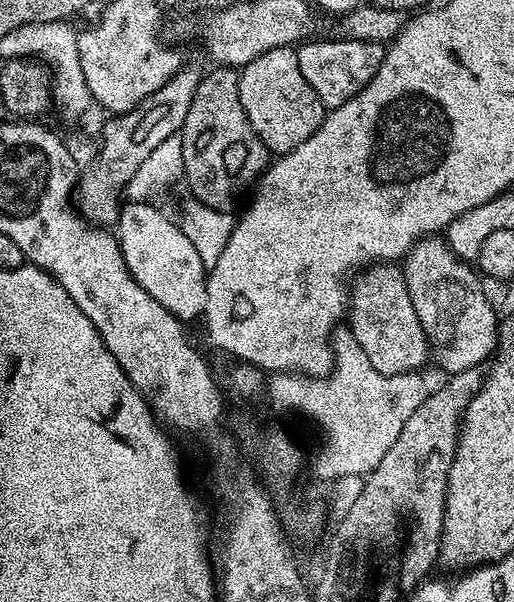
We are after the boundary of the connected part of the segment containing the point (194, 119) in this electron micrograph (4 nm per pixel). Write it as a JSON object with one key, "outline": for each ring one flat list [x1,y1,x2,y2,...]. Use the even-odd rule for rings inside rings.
{"outline":[[215,68,203,75,194,92,194,100,190,100,190,112,186,112,184,128,178,137,182,144,184,157,183,181,188,181,192,189,191,197,210,208,235,211,240,197,251,191,259,183,263,173,270,165,270,151,266,144,254,132,240,99,240,75,232,68]]}

